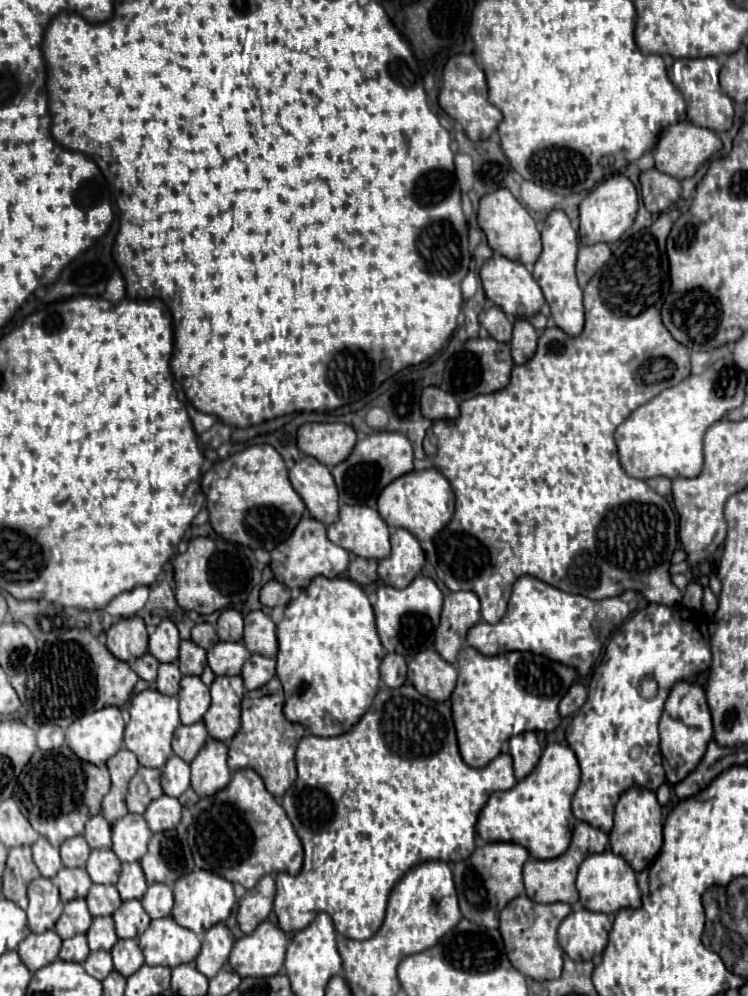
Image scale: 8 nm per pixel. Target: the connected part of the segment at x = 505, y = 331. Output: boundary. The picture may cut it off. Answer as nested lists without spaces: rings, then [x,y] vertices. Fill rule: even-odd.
[[[491,306],[489,310],[483,310],[481,316],[479,316],[479,322],[481,322],[481,326],[487,328],[489,336],[495,338],[497,342],[509,342],[511,340],[513,326],[507,320],[505,312],[501,312],[501,308]]]

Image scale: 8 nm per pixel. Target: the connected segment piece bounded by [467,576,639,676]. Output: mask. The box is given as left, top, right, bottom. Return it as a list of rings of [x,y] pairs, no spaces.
[[[521,576],[513,584],[509,608],[503,620],[497,624],[481,620],[469,630],[467,644],[487,656],[511,650],[535,652],[575,668],[581,676],[587,676],[601,654],[603,642],[629,618],[629,614],[637,608],[637,600],[637,592],[623,592],[621,596],[605,600],[589,600],[579,594],[557,590],[533,576]]]

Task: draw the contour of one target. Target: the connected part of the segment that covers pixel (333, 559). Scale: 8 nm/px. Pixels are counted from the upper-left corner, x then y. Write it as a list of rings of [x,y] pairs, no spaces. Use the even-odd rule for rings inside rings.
[[[303,516],[301,522],[297,524],[297,528],[293,530],[291,538],[285,540],[283,544],[287,544],[287,548],[275,548],[271,552],[271,570],[275,574],[275,580],[285,584],[291,590],[305,588],[315,576],[321,576],[321,574],[325,578],[337,578],[349,566],[347,550],[329,542],[327,528],[311,516]]]

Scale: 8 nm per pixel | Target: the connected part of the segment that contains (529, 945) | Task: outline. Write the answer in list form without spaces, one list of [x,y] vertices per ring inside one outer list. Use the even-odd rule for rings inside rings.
[[[527,894],[513,898],[499,914],[499,930],[503,936],[505,952],[511,964],[525,976],[533,980],[555,980],[561,976],[563,968],[563,950],[557,944],[557,928],[561,920],[571,912],[569,904],[553,902],[553,904],[539,904],[533,902]]]

